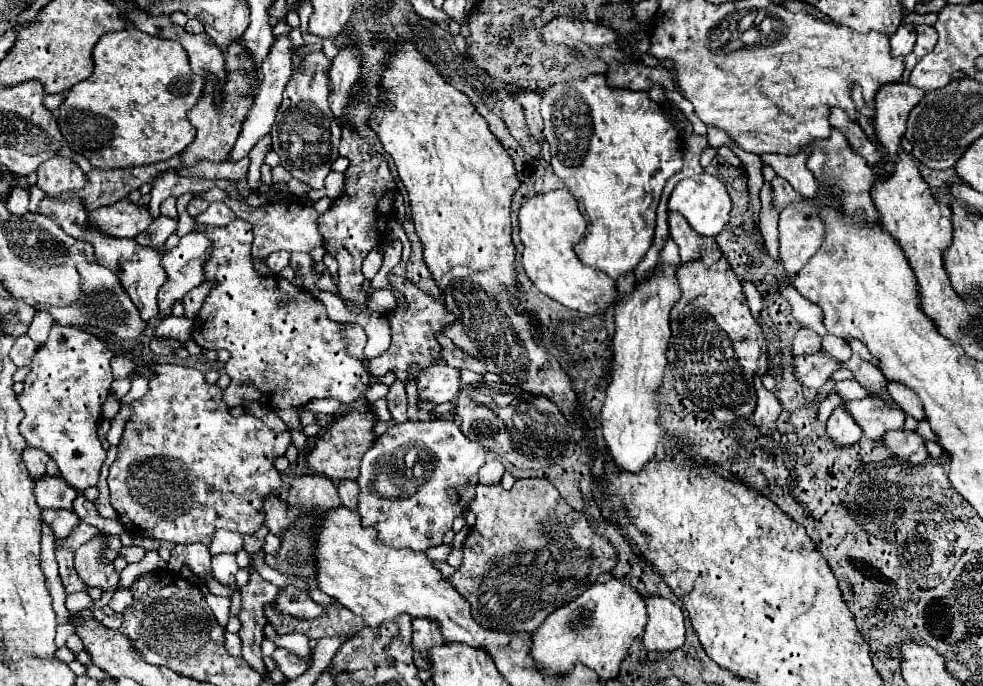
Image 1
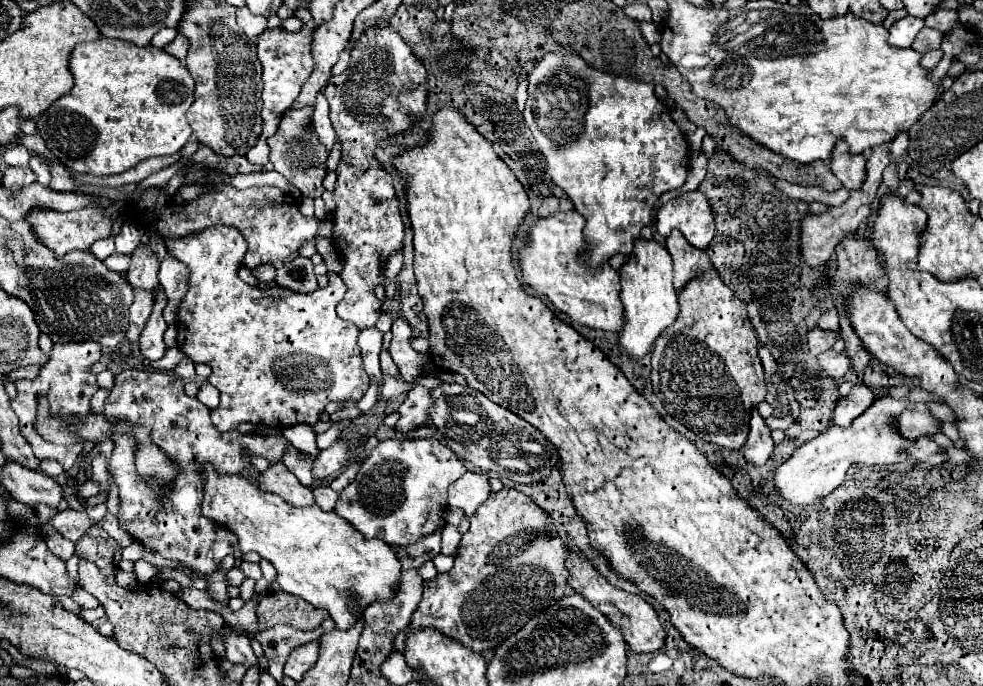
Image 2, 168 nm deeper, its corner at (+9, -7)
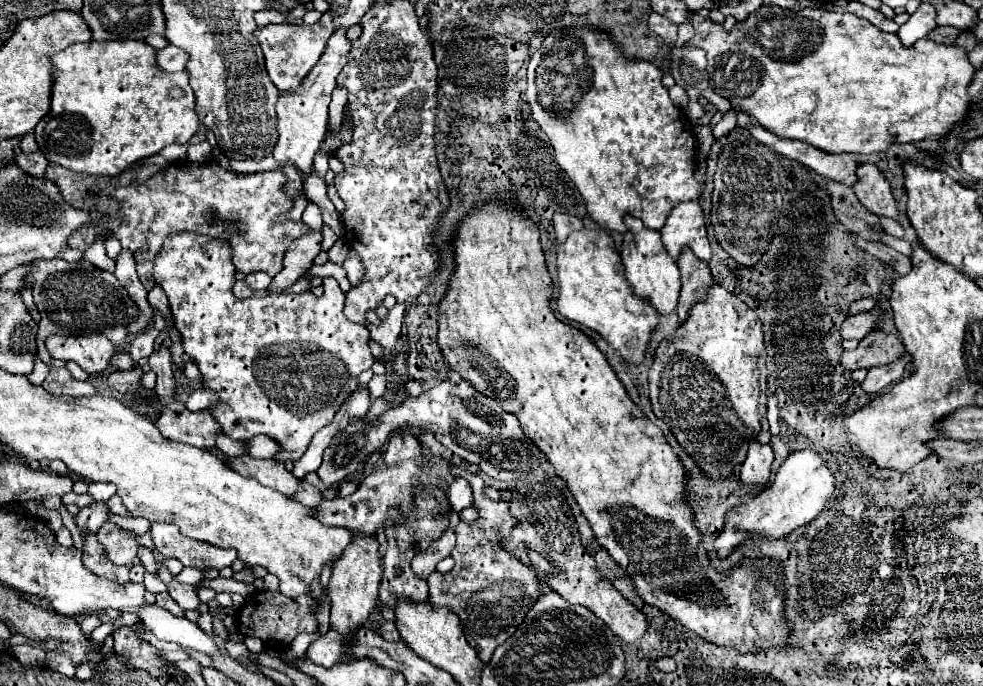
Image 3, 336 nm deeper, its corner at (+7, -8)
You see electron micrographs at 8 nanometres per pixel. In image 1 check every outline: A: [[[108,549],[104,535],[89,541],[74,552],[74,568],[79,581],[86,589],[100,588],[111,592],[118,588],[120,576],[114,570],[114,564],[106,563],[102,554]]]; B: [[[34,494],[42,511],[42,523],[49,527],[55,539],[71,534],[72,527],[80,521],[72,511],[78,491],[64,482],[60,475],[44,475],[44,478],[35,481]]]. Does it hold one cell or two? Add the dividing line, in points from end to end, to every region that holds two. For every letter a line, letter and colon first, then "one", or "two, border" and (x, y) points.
A: one
B: two, border (71, 510), (46, 508), (42, 511)

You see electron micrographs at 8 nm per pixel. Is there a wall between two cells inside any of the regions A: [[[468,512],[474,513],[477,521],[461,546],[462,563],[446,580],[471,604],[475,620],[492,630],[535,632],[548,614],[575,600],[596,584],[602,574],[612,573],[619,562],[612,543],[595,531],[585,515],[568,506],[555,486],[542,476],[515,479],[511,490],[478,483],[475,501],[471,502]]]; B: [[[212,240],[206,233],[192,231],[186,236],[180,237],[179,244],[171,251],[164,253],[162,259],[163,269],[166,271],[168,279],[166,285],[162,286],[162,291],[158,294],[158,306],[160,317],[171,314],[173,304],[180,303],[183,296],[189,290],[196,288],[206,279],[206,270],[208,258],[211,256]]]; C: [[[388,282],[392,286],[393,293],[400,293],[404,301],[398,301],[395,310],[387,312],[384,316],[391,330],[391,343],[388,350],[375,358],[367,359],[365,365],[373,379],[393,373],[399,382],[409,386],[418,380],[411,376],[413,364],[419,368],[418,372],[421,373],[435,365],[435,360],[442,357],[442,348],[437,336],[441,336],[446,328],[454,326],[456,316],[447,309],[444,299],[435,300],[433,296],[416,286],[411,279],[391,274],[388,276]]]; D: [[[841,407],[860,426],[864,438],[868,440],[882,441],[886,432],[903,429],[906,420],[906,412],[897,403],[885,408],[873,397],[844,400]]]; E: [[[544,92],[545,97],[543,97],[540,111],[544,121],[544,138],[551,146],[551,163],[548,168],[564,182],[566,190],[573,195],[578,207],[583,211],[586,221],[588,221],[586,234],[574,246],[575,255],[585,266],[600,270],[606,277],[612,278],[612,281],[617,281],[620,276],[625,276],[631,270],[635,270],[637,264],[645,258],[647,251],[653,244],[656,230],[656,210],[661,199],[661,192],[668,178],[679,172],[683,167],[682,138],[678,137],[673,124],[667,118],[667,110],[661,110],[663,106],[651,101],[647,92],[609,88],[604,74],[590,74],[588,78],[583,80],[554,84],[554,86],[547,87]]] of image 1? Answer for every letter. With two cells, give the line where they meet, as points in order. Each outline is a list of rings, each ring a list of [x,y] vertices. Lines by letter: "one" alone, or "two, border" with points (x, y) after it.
A: one
B: one
C: one
D: one
E: one

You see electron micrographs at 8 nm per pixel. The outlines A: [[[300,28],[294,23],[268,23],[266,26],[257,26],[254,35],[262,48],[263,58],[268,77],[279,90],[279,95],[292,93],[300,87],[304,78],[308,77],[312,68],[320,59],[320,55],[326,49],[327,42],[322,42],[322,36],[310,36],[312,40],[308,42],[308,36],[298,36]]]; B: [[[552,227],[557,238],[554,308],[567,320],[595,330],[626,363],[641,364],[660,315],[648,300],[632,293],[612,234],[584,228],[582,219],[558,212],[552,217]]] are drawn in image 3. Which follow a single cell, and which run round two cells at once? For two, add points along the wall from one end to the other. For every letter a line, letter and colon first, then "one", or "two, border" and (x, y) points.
A: one
B: two, border (582, 227), (573, 229), (561, 242), (557, 241)

